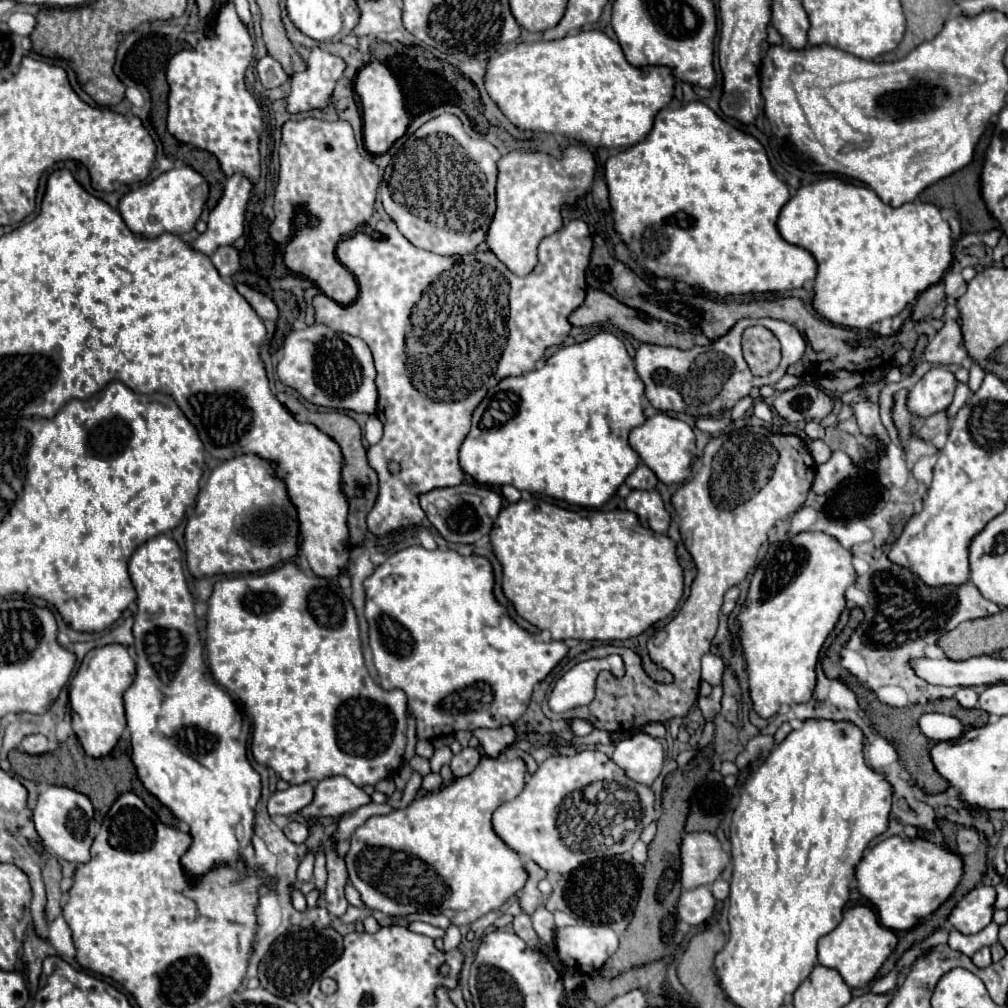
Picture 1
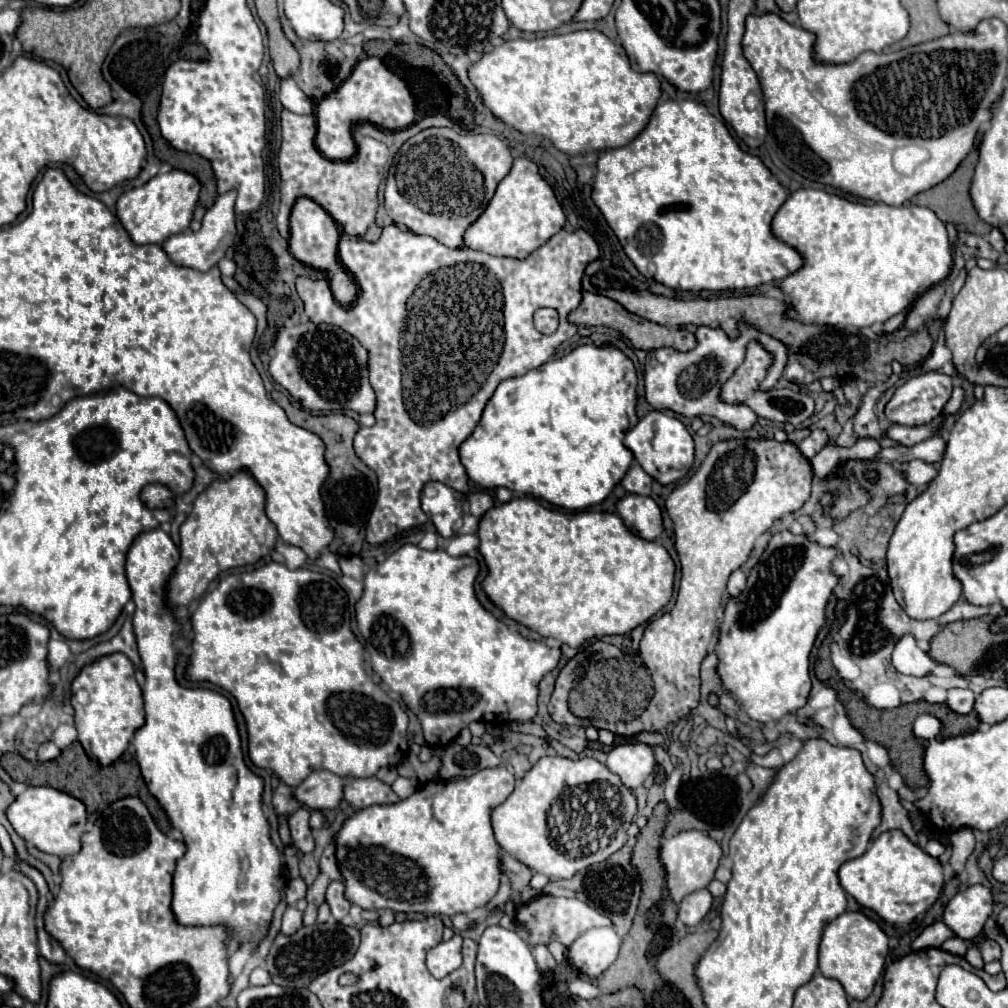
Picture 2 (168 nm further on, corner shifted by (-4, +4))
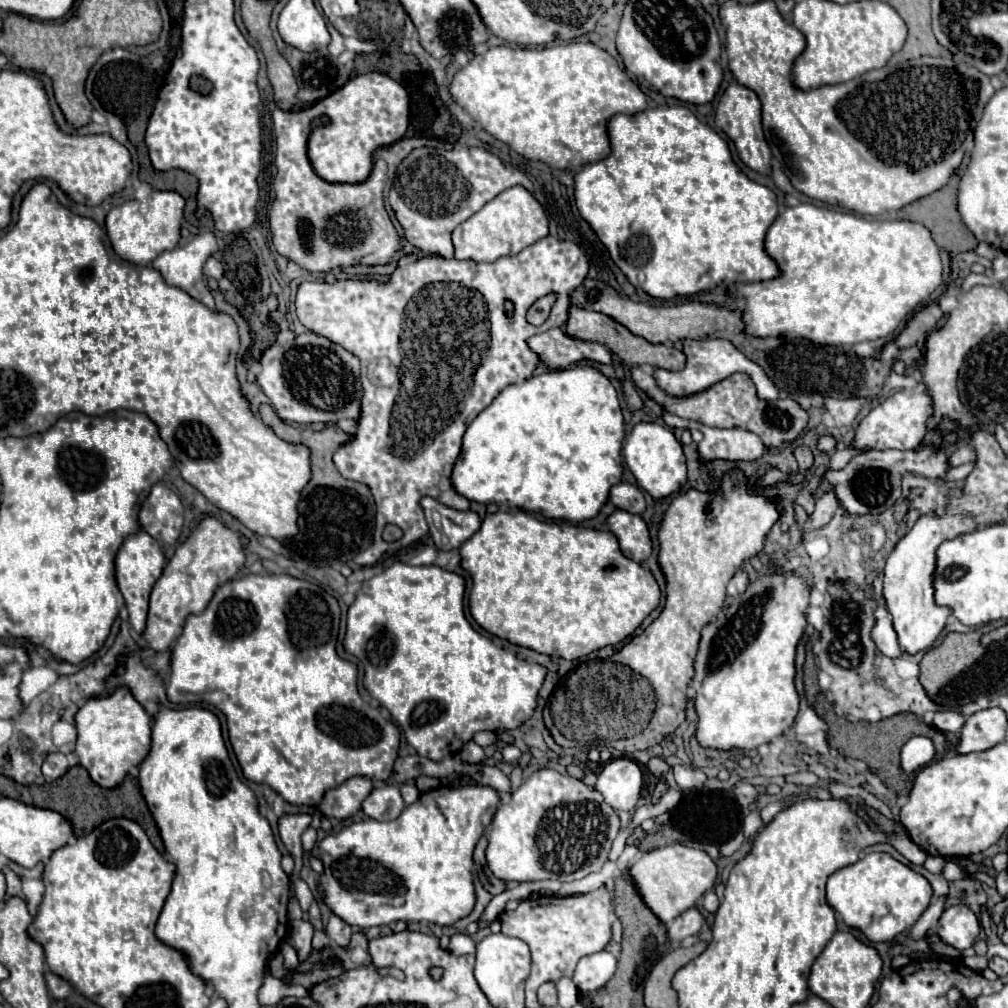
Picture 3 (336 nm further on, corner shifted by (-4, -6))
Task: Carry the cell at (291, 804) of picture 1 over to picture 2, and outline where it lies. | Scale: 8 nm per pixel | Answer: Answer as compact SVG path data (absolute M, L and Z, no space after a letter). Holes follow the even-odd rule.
M312 772L300 786L292 790L292 796L310 810L336 808L342 800L344 780L332 772Z

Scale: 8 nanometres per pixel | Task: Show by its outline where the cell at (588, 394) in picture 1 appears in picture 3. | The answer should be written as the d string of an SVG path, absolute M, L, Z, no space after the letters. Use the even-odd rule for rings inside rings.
M572 366L566 370L550 370L550 372L544 372L540 376L532 376L528 380L524 380L522 384L514 384L514 386L504 388L494 398L494 402L470 422L470 426L462 438L462 452L460 452L460 456L454 464L454 470L452 470L452 486L460 496L464 496L466 500L472 500L472 502L498 504L498 506L506 506L506 508L520 508L526 512L542 514L546 519L565 520L572 524L579 524L594 518L600 512L600 508L608 500L610 488L620 482L620 478L622 478L622 454L620 454L622 440L624 440L624 418L622 418L620 402L618 402L614 386L610 384L610 380L604 374L600 374L592 366L584 366L584 368Z

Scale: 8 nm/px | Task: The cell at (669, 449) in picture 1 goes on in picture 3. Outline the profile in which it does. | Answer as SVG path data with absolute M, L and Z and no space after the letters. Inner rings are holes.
M656 422L636 424L624 442L622 454L638 486L644 488L654 498L666 498L686 484L686 458L682 446L674 438L672 430L668 430L666 426L660 426Z

